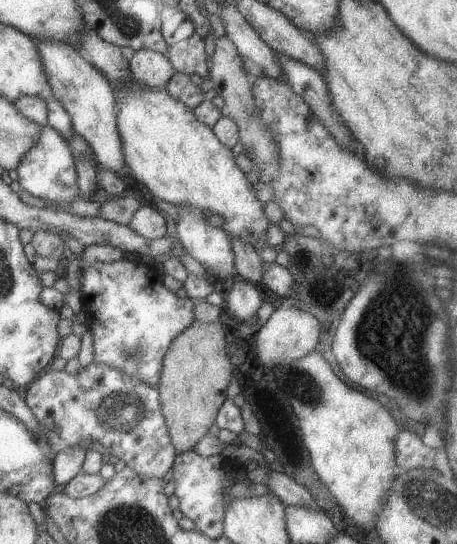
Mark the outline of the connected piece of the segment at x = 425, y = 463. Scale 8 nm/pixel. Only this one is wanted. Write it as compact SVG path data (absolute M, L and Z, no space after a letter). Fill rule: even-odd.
M399 429L395 437L395 465L398 471L408 471L415 467L434 469L435 453L436 449L423 445L417 435Z

